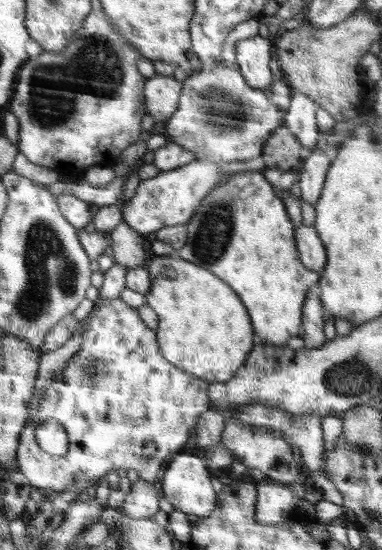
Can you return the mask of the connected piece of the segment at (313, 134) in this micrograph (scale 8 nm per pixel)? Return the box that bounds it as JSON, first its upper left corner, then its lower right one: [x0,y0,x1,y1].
[284,92,320,150]

